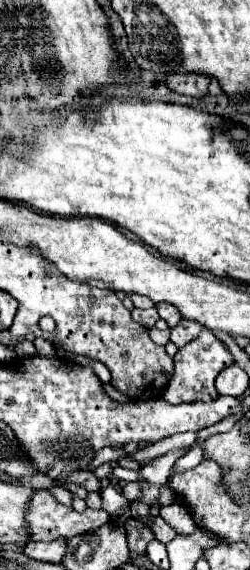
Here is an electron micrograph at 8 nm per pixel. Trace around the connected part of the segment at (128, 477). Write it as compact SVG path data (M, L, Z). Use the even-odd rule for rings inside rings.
M177 449L173 453L167 453L147 465L143 465L139 471L127 471L119 465L113 467L113 477L121 479L121 481L147 481L151 485L165 485L167 483L167 477L169 477L169 471L173 467L173 463L185 453L185 449Z

